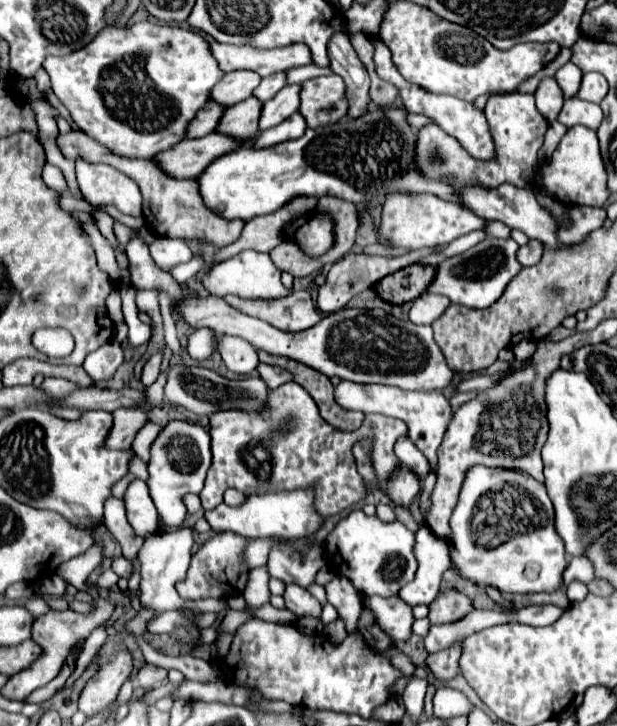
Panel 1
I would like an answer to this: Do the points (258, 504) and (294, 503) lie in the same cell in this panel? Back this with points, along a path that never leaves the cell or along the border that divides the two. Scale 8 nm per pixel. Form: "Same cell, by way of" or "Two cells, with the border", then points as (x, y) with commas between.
Same cell, by way of (276, 504)

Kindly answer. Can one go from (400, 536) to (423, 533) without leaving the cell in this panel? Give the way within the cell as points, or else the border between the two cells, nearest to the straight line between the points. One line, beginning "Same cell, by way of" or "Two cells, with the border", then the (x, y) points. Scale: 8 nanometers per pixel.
Two cells, with the border (398, 595), (399, 591), (407, 583), (410, 583), (415, 578), (415, 573), (418, 569), (417, 558), (414, 554), (414, 532)

